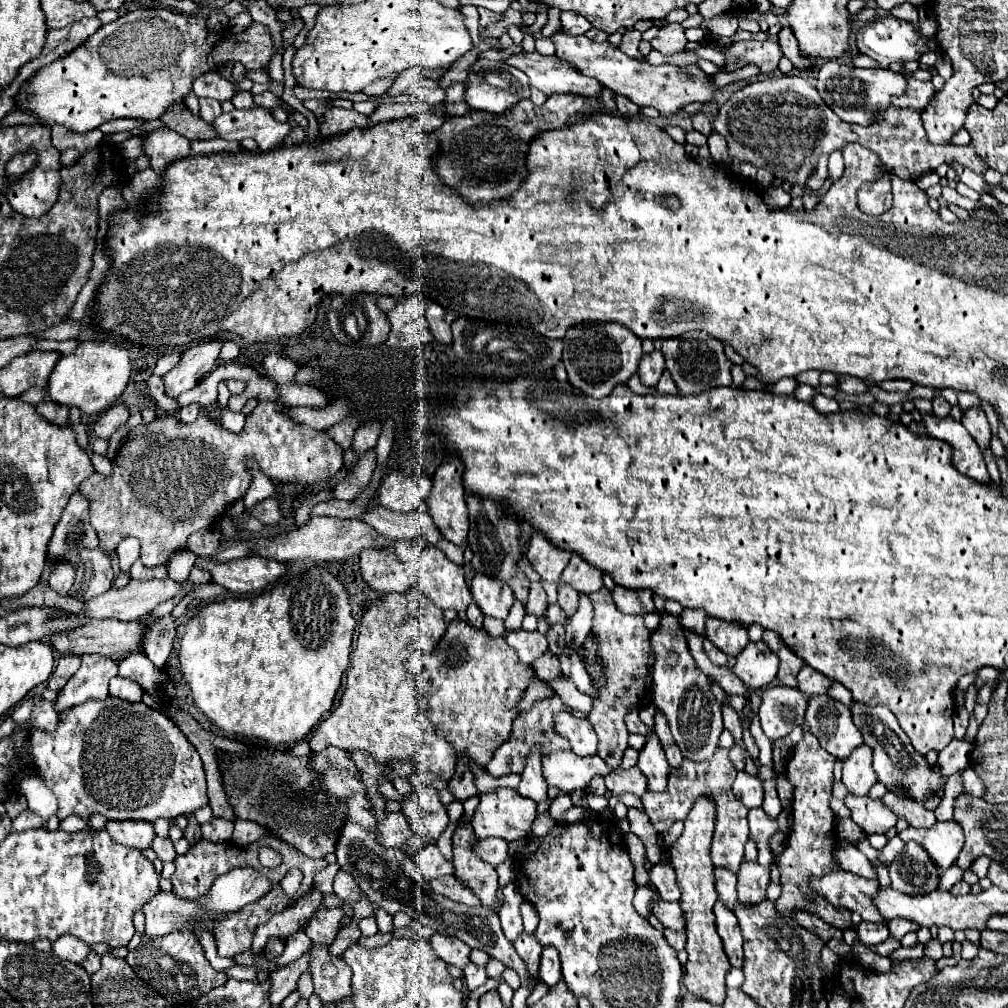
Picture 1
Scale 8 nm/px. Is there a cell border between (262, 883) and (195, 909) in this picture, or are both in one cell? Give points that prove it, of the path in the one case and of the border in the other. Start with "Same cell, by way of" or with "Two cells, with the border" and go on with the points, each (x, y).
Same cell, by way of (239, 901)

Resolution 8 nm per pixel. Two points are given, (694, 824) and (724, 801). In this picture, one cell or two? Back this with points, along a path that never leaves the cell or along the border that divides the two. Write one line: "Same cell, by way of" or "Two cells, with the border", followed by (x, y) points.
Two cells, with the border (683, 822), (694, 807), (696, 800), (705, 796), (705, 799), (709, 799), (713, 803), (713, 807), (715, 807), (715, 830), (713, 835)

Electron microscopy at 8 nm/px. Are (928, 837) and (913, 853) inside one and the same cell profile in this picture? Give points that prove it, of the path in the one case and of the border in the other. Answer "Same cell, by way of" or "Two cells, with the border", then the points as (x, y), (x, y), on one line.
Two cells, with the border (905, 843), (914, 841), (923, 846), (932, 857), (932, 860), (935, 860), (935, 863), (939, 865), (942, 872)

